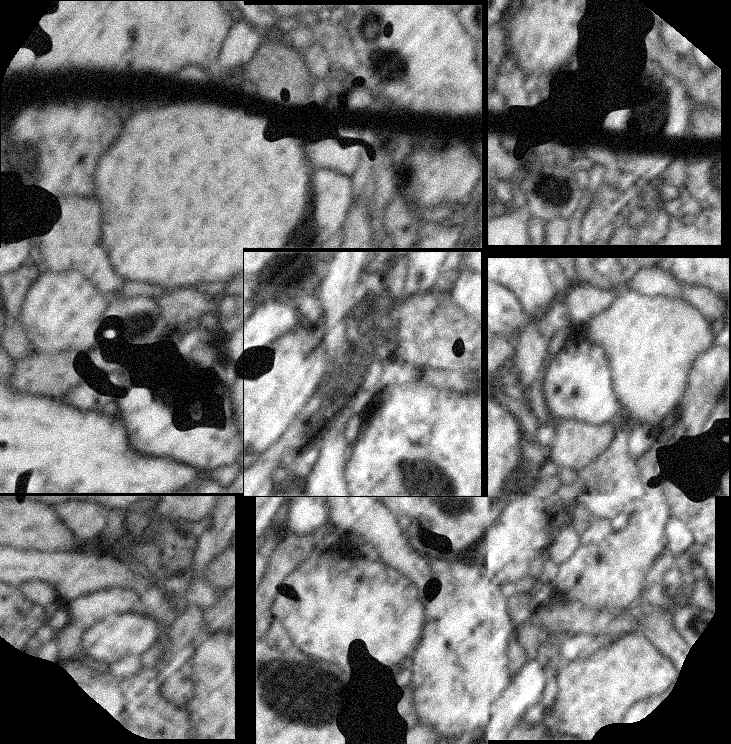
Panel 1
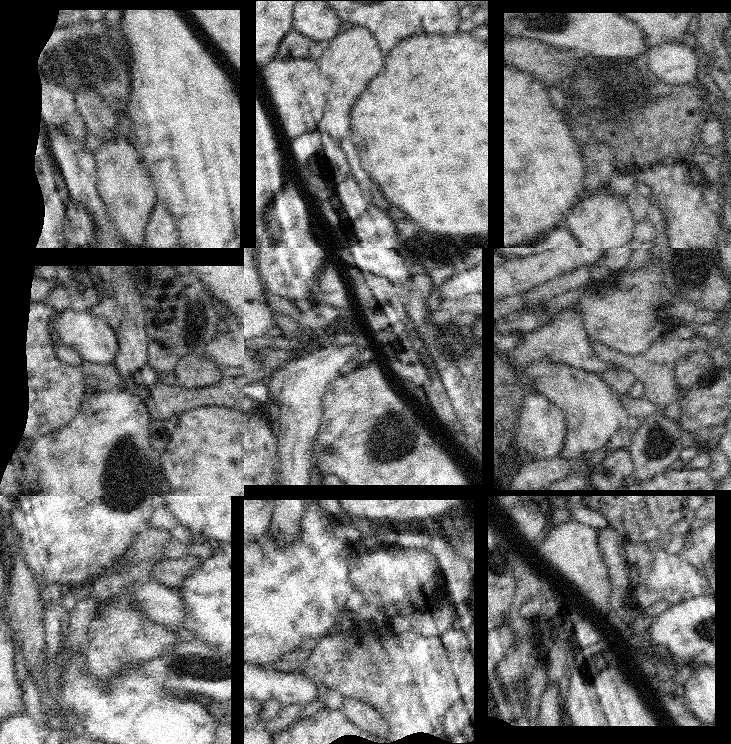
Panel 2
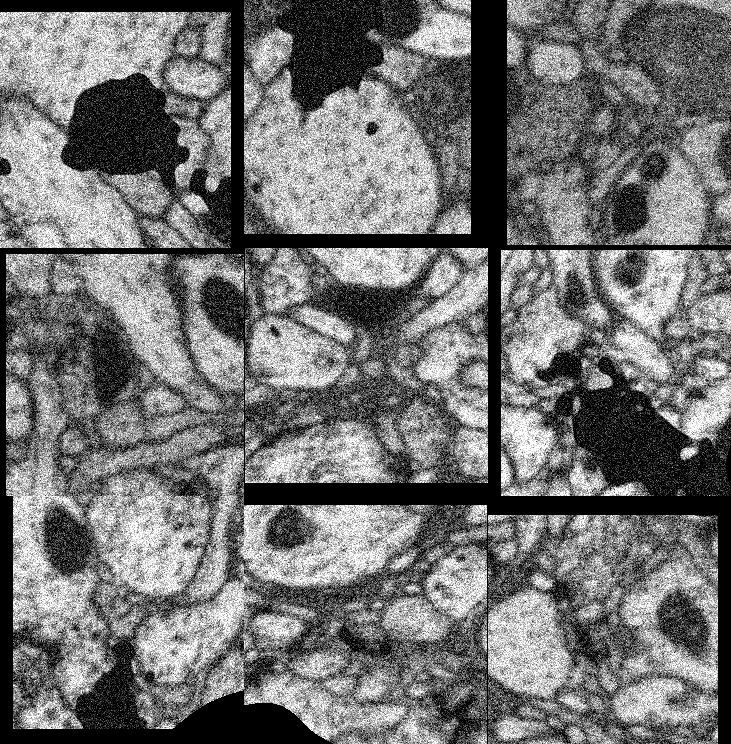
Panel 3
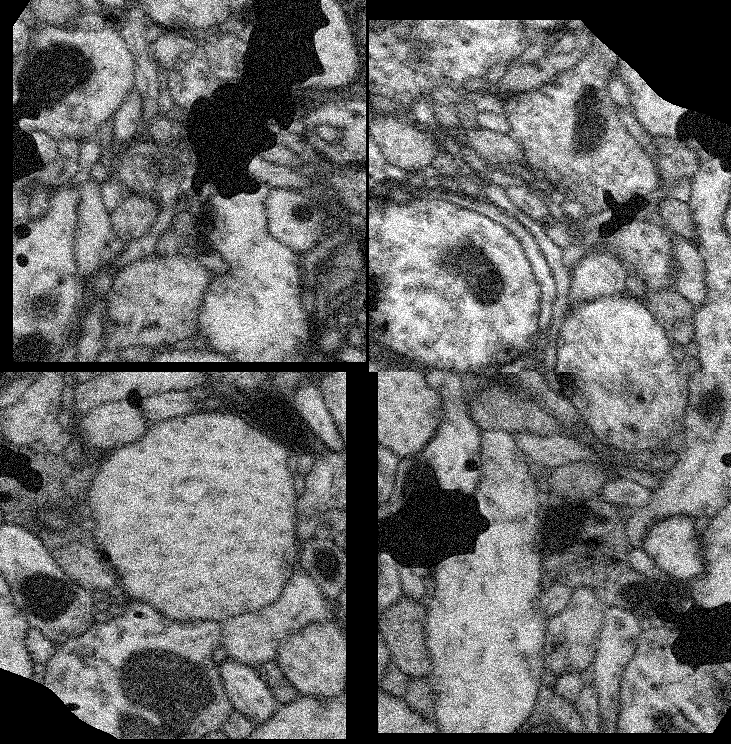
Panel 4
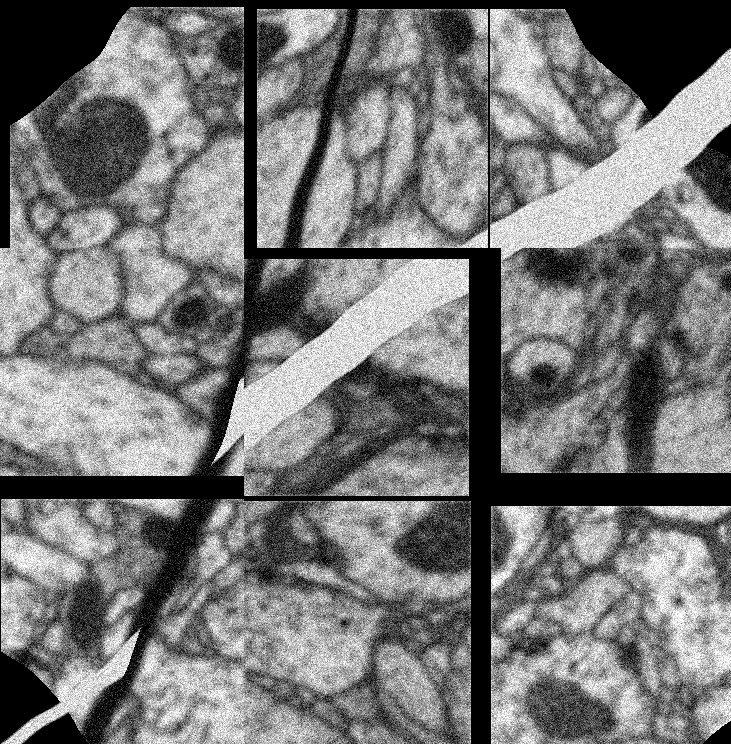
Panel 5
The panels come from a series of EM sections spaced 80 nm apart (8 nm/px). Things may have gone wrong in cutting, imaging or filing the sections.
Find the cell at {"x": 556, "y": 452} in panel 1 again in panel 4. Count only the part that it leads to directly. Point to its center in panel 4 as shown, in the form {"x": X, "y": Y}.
{"x": 408, "y": 148}

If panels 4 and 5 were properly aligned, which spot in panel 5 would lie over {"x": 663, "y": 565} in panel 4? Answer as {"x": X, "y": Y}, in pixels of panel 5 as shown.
{"x": 117, "y": 624}

